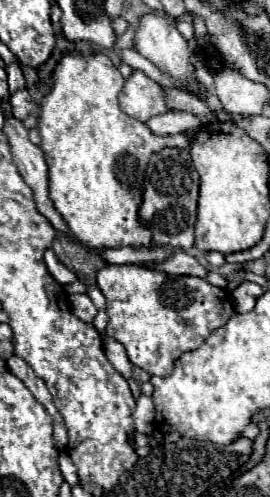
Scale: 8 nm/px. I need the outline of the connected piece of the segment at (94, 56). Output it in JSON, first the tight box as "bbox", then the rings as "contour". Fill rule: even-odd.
{"bbox":[38,50,190,252],"contour":[[[68,50],[62,54],[52,72],[52,88],[42,98],[38,122],[42,136],[40,148],[46,156],[50,172],[50,198],[54,202],[54,208],[62,214],[76,240],[96,252],[120,246],[150,246],[152,234],[138,222],[138,204],[142,202],[142,184],[148,160],[152,154],[160,152],[166,146],[186,148],[190,144],[186,134],[160,138],[152,134],[146,124],[126,116],[118,108],[116,100],[122,86],[124,78],[108,56],[104,56],[102,52],[80,54],[76,50]]]}

